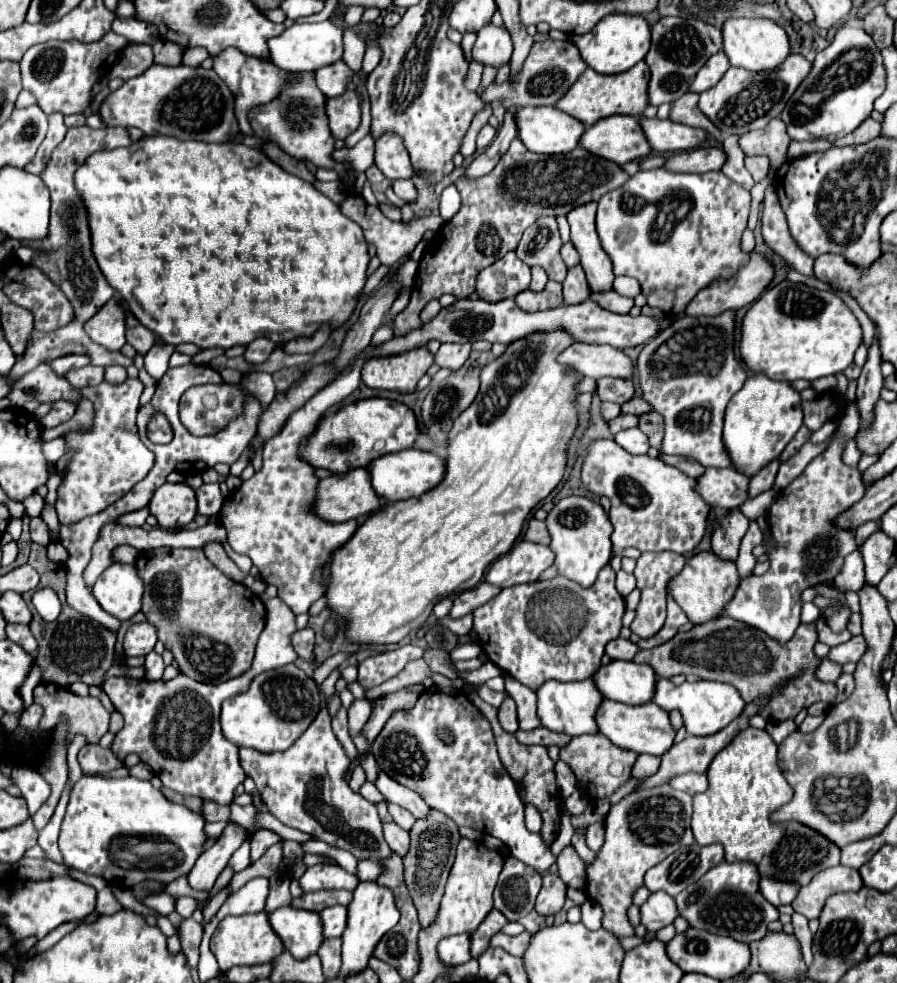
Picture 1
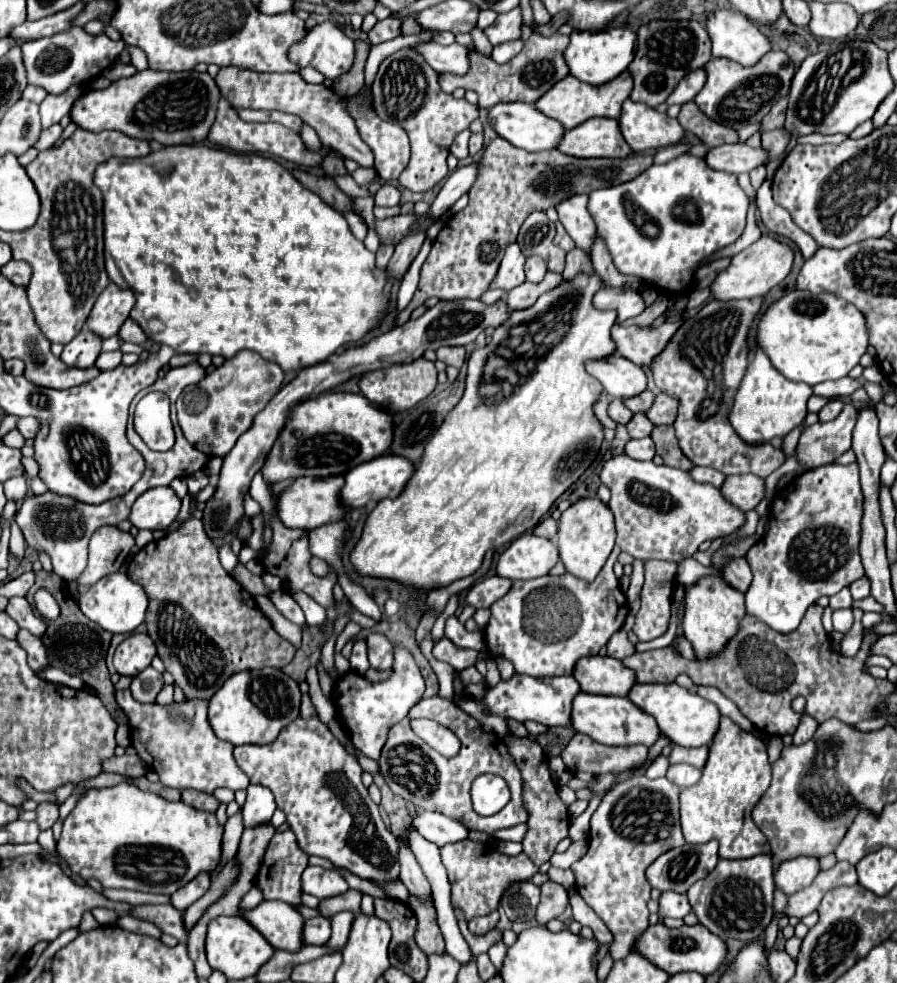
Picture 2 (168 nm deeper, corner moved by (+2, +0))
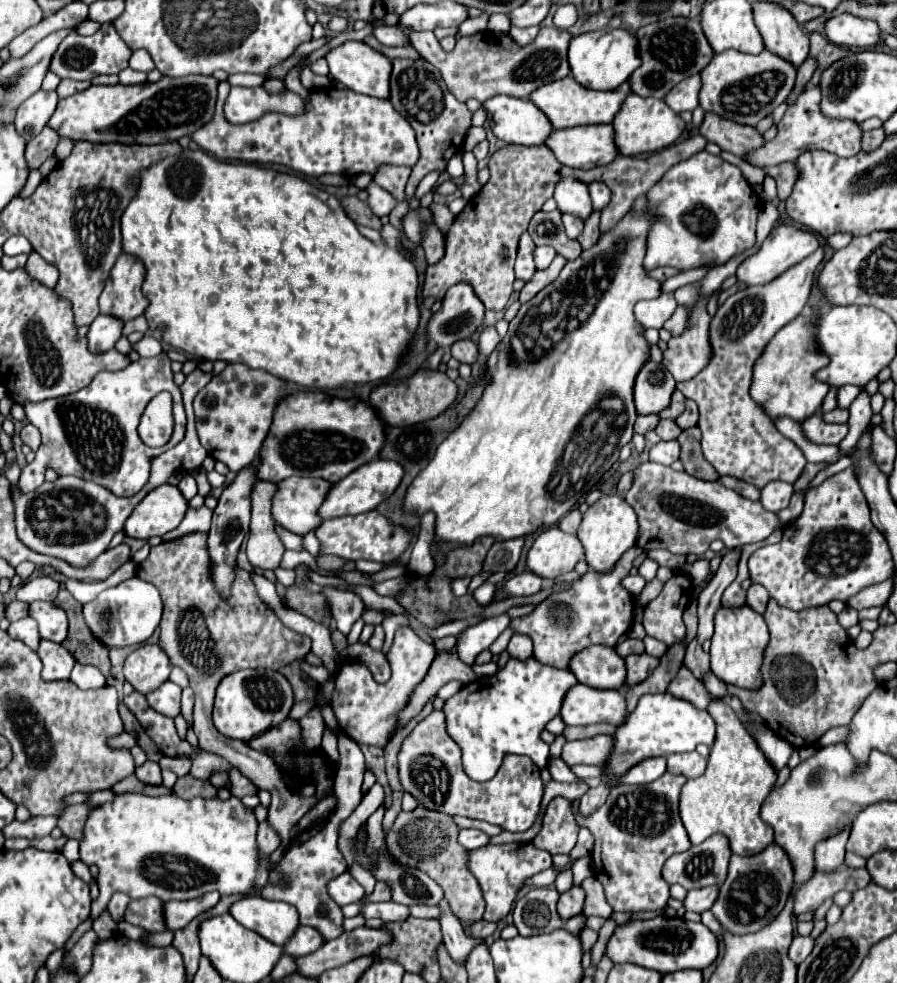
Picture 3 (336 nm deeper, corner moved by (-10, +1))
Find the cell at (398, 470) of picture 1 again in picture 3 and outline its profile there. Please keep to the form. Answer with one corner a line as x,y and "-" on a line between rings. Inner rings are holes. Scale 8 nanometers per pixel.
388,459
370,461
368,465
362,465
360,469
356,469
354,473
344,477
344,481
338,481
330,489
324,505
320,507
320,517
322,519
332,519
332,517
358,515
358,513
372,511
396,491
402,477
404,477
404,469
402,469
402,465
398,461
388,461

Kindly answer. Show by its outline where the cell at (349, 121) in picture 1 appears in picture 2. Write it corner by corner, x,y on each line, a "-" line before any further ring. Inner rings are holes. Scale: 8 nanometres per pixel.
238,66
220,68
216,76
216,84
224,98
232,104
232,108
252,108
252,110
282,110
300,116
306,124
310,124
320,142
336,150
342,158
354,160
362,168
374,168
374,154
362,142
354,120
346,110
346,102
334,94
334,90
322,84
308,84
300,78
300,74
256,74
252,70
244,70

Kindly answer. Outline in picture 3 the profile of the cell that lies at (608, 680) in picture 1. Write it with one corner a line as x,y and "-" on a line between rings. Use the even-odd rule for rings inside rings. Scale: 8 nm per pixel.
590,645
572,657
570,671
580,683
594,689
622,689
626,685
624,659
612,647

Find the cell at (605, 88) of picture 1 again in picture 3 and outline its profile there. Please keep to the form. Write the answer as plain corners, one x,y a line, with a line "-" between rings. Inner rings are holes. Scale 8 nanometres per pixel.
568,75
560,81
554,81
554,83
548,83
540,89
536,89
536,93
532,93
530,101
548,115
554,129
568,129
568,127
592,125
592,123
612,123
612,119
616,117
616,113
622,107
622,101
630,93
632,93
632,89
628,83
620,85
620,89
612,89
612,91
592,91
592,89
584,89
580,83
574,81
574,77

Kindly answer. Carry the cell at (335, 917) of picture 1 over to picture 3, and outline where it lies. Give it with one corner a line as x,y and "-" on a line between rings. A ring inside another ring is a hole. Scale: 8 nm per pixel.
298,927
298,931
294,933
294,937
284,945
284,953
298,957
298,955
308,955
316,949
320,949
324,945
324,937
318,933
318,929
314,927

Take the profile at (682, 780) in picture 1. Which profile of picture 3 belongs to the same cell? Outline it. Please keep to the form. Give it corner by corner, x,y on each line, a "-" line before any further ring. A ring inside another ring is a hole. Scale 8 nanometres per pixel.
696,751
692,753
676,753
668,757
668,771
674,775
684,775
686,779
696,779
706,771
706,759

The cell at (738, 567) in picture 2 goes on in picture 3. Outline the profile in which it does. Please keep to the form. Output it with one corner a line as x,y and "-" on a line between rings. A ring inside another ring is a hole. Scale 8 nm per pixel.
752,583
750,589
746,591
746,603
748,603
752,609
756,609
758,613
764,613
768,599
770,599
770,597
768,597
768,591
766,591
764,585
760,585
760,583

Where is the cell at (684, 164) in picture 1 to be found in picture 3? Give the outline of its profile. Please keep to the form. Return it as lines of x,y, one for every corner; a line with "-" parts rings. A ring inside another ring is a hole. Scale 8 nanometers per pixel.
812,87
808,91
804,91
804,95
800,95
800,99
796,101
796,105
790,105
782,117
782,121
778,123
778,135
772,141
766,141
762,147
750,149
744,157
746,163
758,167
758,169
766,169
772,165
778,165
782,161
794,161
800,153
812,151
812,149
824,149
830,153
836,153
840,157
852,157
854,153
860,151
860,137
862,131
854,121
832,121
826,119
820,109
820,91
818,87

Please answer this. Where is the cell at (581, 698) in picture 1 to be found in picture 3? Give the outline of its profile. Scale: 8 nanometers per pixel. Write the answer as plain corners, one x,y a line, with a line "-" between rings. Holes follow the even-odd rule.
530,657
528,661
510,659
496,675
478,677
450,697
442,711
446,713
450,737
462,749
464,771
468,777
474,781
492,779
506,754
525,755
539,769
547,767
549,745
540,738
540,731
550,719
560,715
564,697
574,685
578,685
578,679
572,671
552,669

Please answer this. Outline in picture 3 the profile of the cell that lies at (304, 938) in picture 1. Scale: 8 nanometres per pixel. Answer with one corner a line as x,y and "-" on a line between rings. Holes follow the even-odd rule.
248,895
230,907
230,915
246,929
256,931
276,945
284,945
300,927
298,911
280,901
268,901
260,895

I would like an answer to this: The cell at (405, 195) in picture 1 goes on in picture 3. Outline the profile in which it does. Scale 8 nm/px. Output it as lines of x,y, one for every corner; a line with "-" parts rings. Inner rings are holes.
376,183
368,185
368,193
370,193
370,199
368,199
368,205
370,209
382,217
382,215
388,215
394,207
396,207
396,197
392,193
388,193
386,189
380,189

